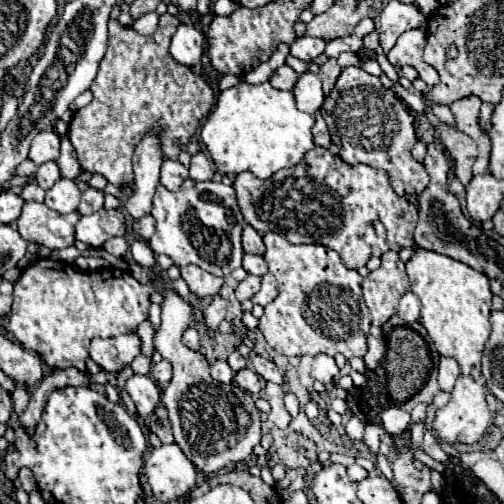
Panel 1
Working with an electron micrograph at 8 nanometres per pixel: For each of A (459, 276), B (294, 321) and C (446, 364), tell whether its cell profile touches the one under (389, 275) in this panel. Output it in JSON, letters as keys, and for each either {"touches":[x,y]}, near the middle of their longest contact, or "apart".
{"A":{"touches":[407,276]},"B":{"touches":[364,301]},"C":"apart"}

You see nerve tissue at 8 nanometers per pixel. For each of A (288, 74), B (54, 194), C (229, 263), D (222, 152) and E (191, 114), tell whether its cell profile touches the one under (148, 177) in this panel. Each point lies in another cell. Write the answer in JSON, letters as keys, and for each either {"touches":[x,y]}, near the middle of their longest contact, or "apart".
{"A":"apart","B":"apart","C":{"touches":[153,197]},"D":"apart","E":{"touches":[139,143]}}

